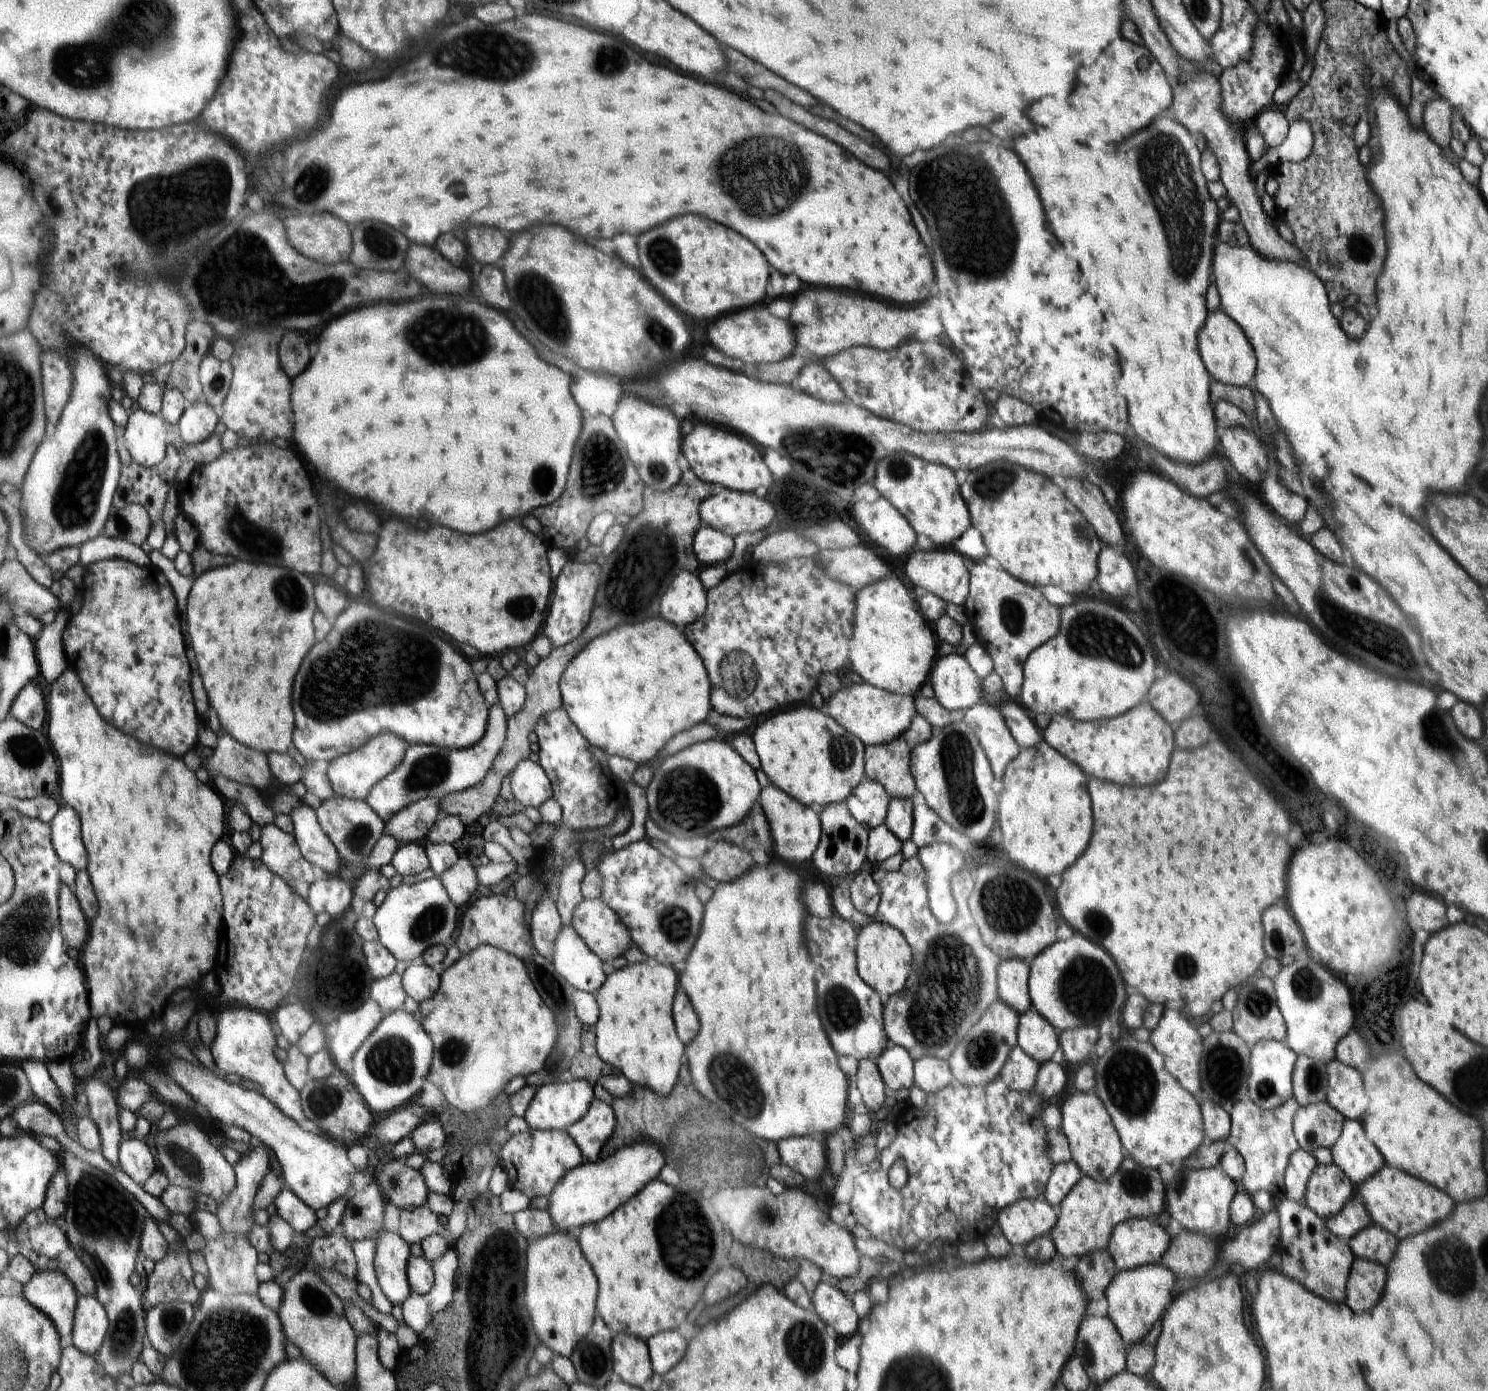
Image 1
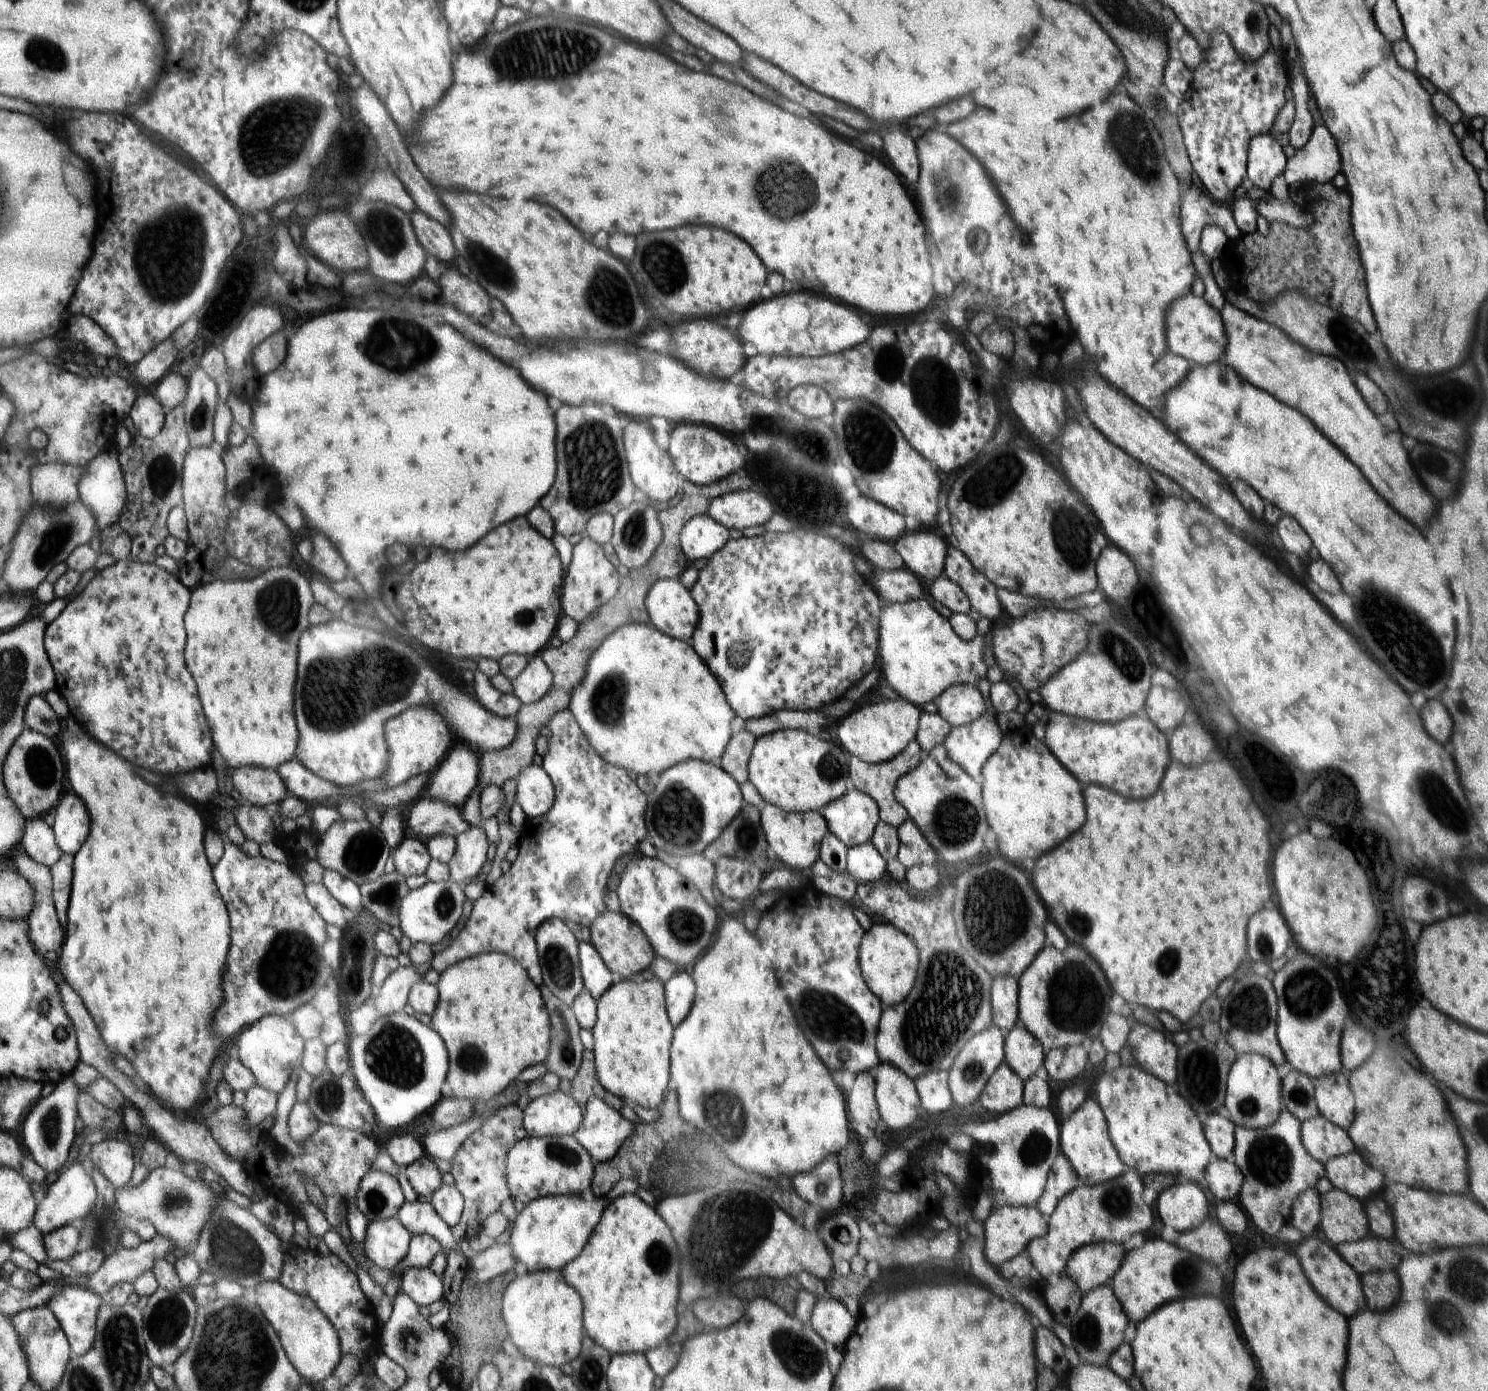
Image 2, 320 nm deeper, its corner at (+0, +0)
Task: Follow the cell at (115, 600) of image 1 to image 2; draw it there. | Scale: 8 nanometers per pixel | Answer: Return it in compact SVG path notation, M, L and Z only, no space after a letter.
M132 559L119 560L115 565L99 571L83 592L70 600L61 615L49 624L47 630L47 649L58 675L56 690L70 702L72 716L76 718L76 722L80 722L84 726L82 730L100 738L104 744L114 748L118 752L118 756L126 758L130 764L136 764L146 770L156 770L162 774L190 772L196 768L202 770L202 766L210 764L212 750L214 750L210 730L208 730L208 724L206 724L206 718L204 718L204 712L202 712L202 706L198 700L196 684L194 684L190 672L186 670L186 662L184 662L186 631L185 622L182 620L185 620L185 612L188 610L190 592L183 584L180 584L180 581L155 563L139 563Z

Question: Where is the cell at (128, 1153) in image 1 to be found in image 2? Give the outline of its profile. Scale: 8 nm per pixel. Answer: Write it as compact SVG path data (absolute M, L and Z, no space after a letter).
M122 1137L108 1138L96 1144L91 1149L90 1156L116 1190L124 1189L128 1181L133 1182L133 1149Z

